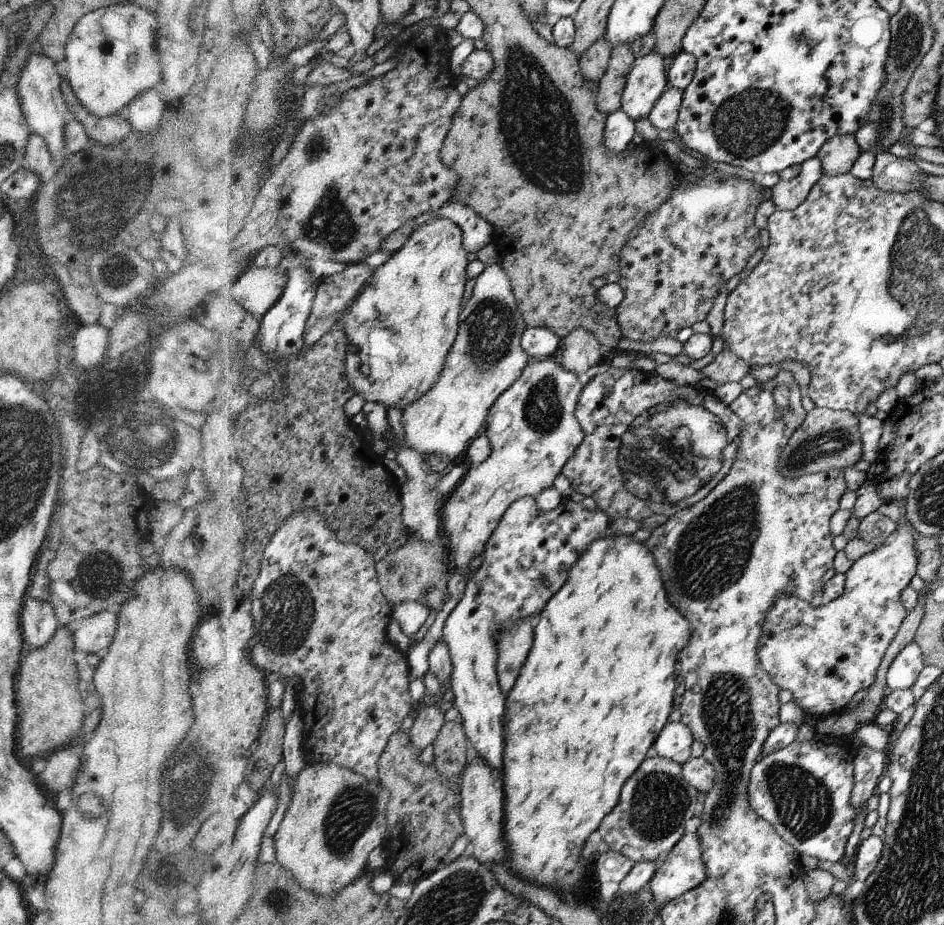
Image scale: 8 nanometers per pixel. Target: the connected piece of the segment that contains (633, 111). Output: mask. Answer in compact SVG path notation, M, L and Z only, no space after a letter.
M658 52L636 58L625 84L621 109L633 120L648 118L666 88L664 60Z

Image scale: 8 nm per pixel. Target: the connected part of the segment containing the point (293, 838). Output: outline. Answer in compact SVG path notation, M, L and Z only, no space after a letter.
M310 763L274 836L278 862L294 873L300 886L320 896L346 890L363 876L372 852L388 837L390 800L392 792L380 779L370 780L336 763Z

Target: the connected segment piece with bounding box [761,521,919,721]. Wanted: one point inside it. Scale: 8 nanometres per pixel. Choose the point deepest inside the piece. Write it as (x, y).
(824, 655)

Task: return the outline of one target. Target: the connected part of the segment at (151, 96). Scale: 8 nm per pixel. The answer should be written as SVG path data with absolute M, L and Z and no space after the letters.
M150 88L136 96L128 106L122 110L134 132L153 134L154 126L161 125L166 104L159 89Z

